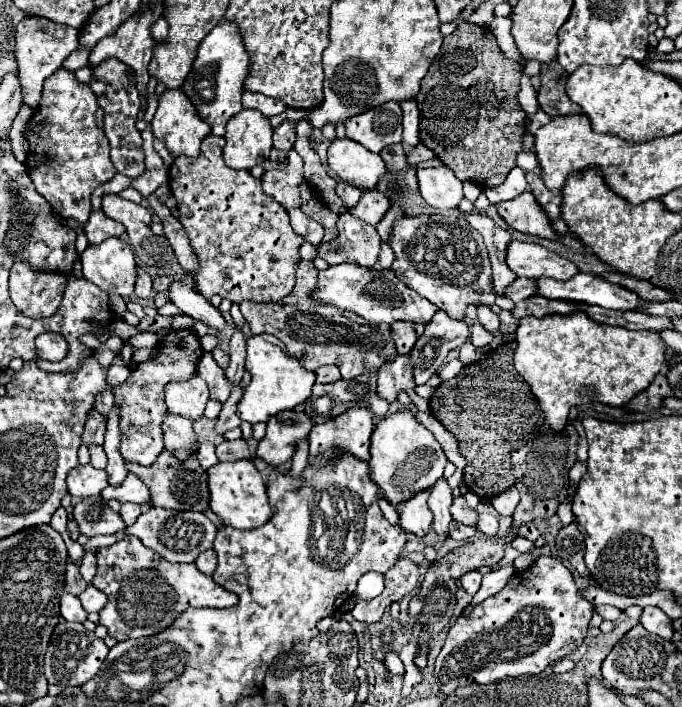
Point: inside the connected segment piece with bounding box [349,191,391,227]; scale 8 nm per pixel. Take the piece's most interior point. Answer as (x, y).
(372, 206)

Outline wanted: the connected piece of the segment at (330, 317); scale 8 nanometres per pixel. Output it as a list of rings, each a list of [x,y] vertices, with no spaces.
[[[301,261],[297,265],[297,285],[287,299],[279,303],[241,303],[241,313],[251,333],[271,333],[281,339],[287,353],[297,357],[307,371],[315,371],[323,365],[339,367],[341,379],[357,379],[359,375],[379,371],[387,361],[397,357],[389,325],[373,325],[351,311],[311,299],[311,291],[317,287],[315,281],[317,269],[313,261]]]

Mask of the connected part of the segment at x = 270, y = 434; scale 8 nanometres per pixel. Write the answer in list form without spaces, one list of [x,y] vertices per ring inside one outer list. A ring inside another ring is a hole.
[[[283,411],[267,421],[267,435],[257,445],[257,457],[271,467],[279,467],[295,453],[295,441],[307,439],[313,427],[303,411]]]

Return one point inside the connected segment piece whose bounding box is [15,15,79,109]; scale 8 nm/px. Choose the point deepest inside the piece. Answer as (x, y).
(42, 46)

